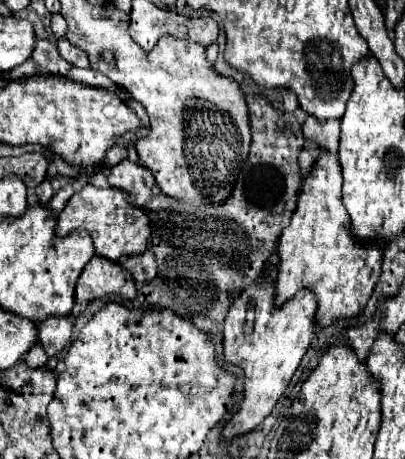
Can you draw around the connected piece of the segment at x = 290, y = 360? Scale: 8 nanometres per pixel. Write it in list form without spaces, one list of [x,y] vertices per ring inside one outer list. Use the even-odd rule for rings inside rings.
[[[260,277],[260,281],[256,281],[254,287],[250,285],[238,299],[234,299],[234,303],[226,315],[224,341],[222,343],[224,343],[224,359],[232,365],[242,367],[242,371],[244,371],[244,399],[242,399],[238,413],[222,429],[224,441],[232,441],[238,435],[254,431],[272,413],[274,405],[278,403],[278,399],[286,391],[294,371],[298,369],[304,353],[310,347],[310,341],[314,337],[314,331],[316,331],[314,315],[316,315],[316,299],[314,299],[314,293],[310,289],[296,293],[292,301],[286,301],[280,309],[276,309],[274,307],[274,279],[270,279],[270,277]]]

